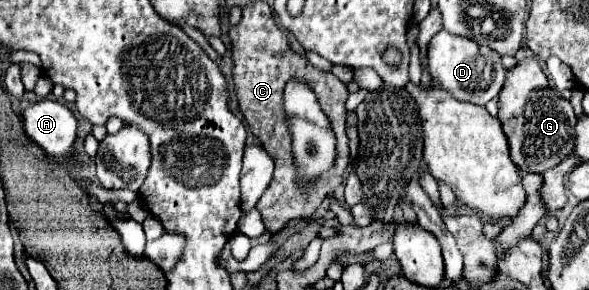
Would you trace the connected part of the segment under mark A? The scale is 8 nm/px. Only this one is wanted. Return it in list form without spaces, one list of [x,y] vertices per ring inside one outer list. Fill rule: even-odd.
[[[38,100],[22,112],[24,134],[56,160],[76,160],[76,118],[58,100]]]

